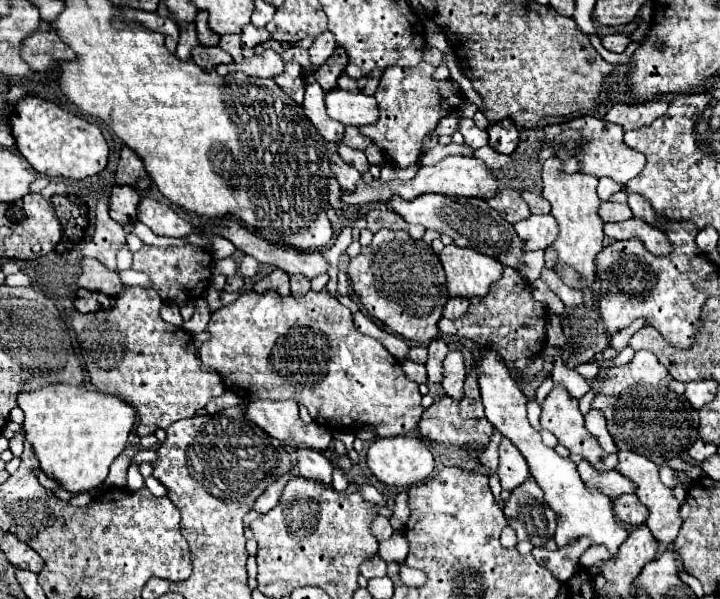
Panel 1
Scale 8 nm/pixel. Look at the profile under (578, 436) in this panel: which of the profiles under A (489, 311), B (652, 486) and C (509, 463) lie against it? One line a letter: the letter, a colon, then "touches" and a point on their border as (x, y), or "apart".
A: apart
B: touches (617, 460)
C: apart

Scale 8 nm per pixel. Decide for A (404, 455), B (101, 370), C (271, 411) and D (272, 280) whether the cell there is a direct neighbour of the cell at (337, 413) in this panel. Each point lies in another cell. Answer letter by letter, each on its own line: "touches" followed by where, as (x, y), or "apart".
A: touches (395, 435)
B: touches (211, 371)
C: touches (274, 400)
D: touches (272, 291)

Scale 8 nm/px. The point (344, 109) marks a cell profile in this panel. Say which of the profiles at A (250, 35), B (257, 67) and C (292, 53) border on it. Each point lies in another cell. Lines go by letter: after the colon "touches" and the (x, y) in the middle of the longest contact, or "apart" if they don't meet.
A: apart
B: apart
C: apart

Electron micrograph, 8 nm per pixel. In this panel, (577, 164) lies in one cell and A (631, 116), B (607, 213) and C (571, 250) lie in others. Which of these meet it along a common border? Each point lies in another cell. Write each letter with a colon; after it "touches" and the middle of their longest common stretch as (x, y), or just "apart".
A: touches (614, 123)
B: apart
C: touches (575, 171)

